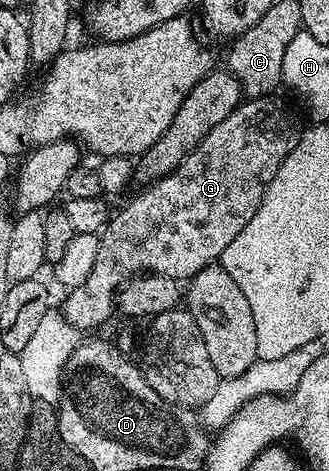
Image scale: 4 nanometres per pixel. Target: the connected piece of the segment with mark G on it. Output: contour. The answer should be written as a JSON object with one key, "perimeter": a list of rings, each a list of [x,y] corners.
{"perimeter":[[[275,96],[253,97],[241,100],[240,106],[182,162],[177,169],[170,171],[162,179],[151,182],[137,197],[132,197],[120,210],[111,214],[110,220],[99,234],[100,246],[94,259],[94,267],[90,267],[90,275],[86,275],[86,283],[67,290],[68,298],[62,306],[62,314],[70,324],[79,331],[96,329],[111,319],[116,309],[116,295],[121,287],[132,277],[141,273],[157,273],[173,277],[178,283],[187,282],[198,271],[210,264],[219,262],[222,251],[234,243],[234,235],[254,219],[258,207],[264,198],[266,187],[274,175],[278,175],[278,167],[294,151],[300,141],[301,126],[296,126],[292,113]]]}

